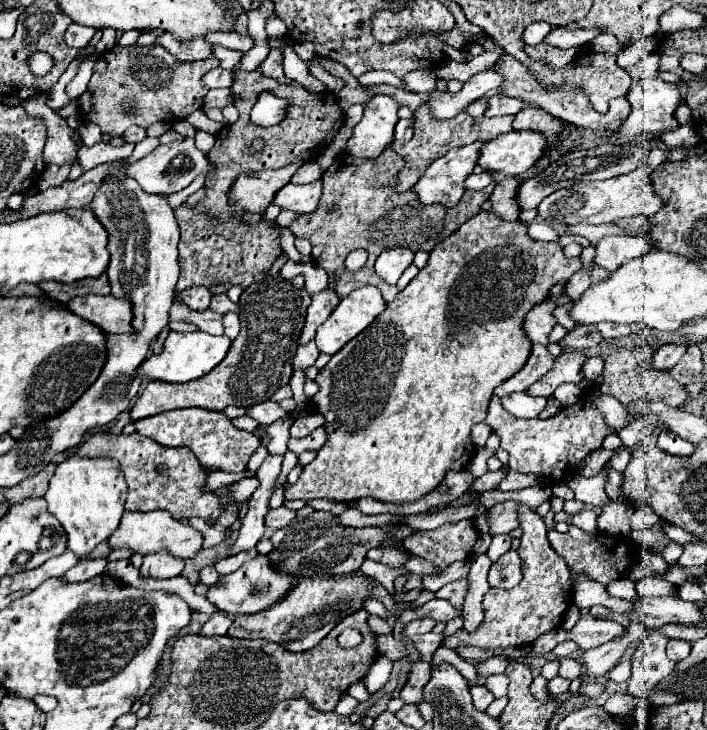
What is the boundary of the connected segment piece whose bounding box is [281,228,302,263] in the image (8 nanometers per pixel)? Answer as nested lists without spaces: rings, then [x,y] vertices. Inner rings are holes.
[[[281,228],[281,247],[289,259],[295,263],[301,262],[302,255],[295,247],[295,235],[288,228]]]

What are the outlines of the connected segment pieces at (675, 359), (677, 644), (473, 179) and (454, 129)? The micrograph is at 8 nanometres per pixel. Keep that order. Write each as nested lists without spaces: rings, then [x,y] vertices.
[[[667,343],[667,345],[657,349],[653,363],[655,363],[657,369],[671,369],[671,367],[675,367],[679,363],[679,359],[685,355],[685,351],[687,351],[685,345]]]
[[[669,641],[667,643],[667,657],[671,659],[671,661],[683,661],[687,655],[689,655],[689,651],[691,651],[691,643],[689,641]]]
[[[479,173],[479,175],[469,175],[467,177],[467,183],[465,183],[465,187],[467,189],[483,189],[483,187],[487,187],[489,183],[493,183],[495,179],[491,177],[491,173]]]
[[[421,105],[415,111],[415,135],[411,141],[393,141],[391,149],[401,155],[405,159],[405,167],[399,173],[399,185],[397,191],[409,191],[411,185],[415,185],[415,181],[427,171],[427,167],[431,165],[431,161],[447,155],[447,151],[455,149],[455,147],[463,147],[475,141],[487,141],[487,139],[495,139],[499,133],[507,133],[511,131],[511,123],[513,123],[515,115],[503,115],[503,117],[471,117],[467,111],[455,115],[455,119],[447,119],[447,121],[435,121],[435,117],[431,117],[431,109],[427,109],[425,105]]]

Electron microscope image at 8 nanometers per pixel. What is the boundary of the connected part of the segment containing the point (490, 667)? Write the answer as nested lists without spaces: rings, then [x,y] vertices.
[[[501,655],[501,657],[491,657],[491,659],[487,659],[485,663],[481,663],[477,669],[479,669],[479,673],[483,673],[483,675],[495,675],[495,673],[503,673],[505,671],[505,667],[507,667],[509,663],[505,661],[505,657]]]

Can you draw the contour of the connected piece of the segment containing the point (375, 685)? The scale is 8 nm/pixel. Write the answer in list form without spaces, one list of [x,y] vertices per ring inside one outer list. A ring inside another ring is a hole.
[[[385,656],[378,657],[362,680],[368,692],[374,693],[381,689],[388,681],[391,671],[392,661]]]

